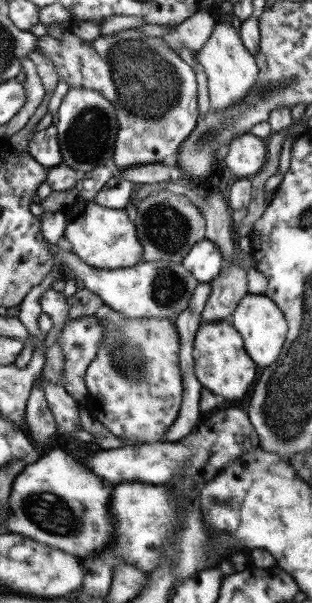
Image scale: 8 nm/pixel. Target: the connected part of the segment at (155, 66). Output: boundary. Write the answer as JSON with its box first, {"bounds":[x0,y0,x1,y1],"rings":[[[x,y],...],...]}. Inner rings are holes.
{"bounds":[36,28,198,173],"rings":[[[67,28],[60,39],[54,39],[48,34],[40,36],[36,50],[52,60],[58,78],[66,81],[70,89],[83,87],[99,90],[104,97],[116,105],[120,130],[112,165],[117,173],[134,166],[162,163],[167,156],[180,151],[180,146],[183,146],[184,140],[196,124],[198,104],[196,104],[194,74],[184,60],[176,54],[176,50],[168,46],[164,37],[145,36],[138,28],[132,28],[112,36],[102,35],[93,42],[83,43]]]}

